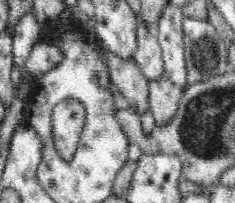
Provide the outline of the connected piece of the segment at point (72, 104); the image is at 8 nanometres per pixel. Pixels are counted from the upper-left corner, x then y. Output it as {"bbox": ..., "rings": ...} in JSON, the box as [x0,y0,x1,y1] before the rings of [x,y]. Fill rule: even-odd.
{"bbox":[51,98,86,161],"rings":[[[68,98],[57,102],[51,115],[53,143],[65,161],[71,160],[86,121],[85,108],[80,100]]]}

